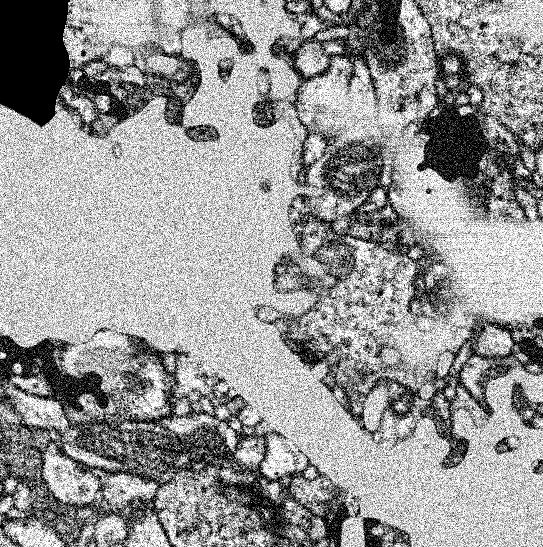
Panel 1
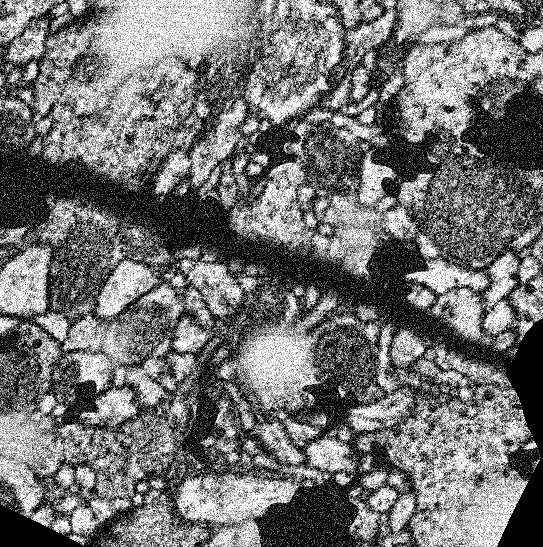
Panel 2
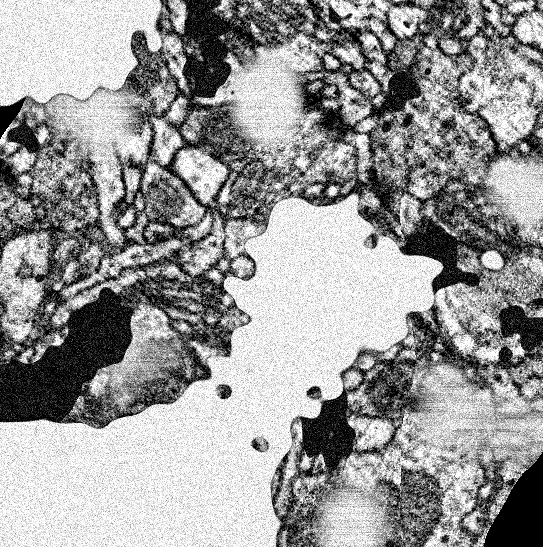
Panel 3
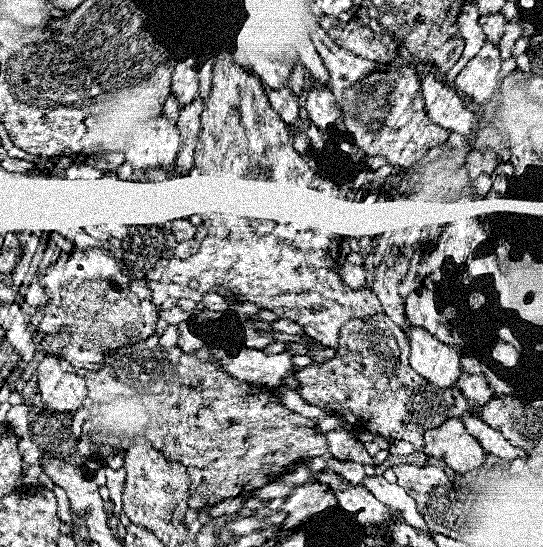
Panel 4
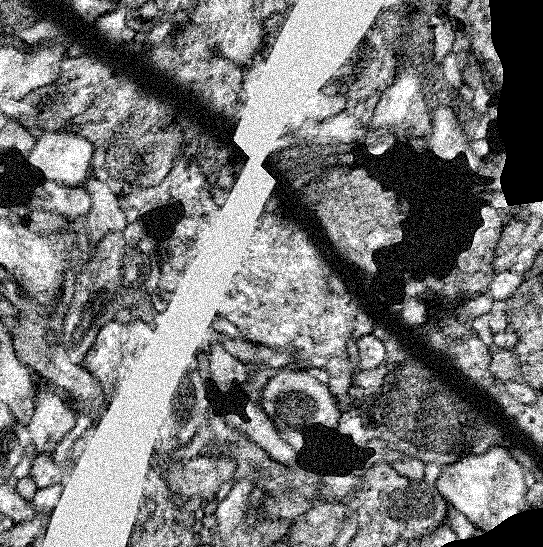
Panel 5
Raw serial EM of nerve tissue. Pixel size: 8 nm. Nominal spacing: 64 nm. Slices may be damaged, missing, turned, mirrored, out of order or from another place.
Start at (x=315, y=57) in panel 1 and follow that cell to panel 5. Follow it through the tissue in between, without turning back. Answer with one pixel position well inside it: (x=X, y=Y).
(x=334, y=483)

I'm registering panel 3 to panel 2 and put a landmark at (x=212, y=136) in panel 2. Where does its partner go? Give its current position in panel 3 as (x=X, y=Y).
(x=420, y=208)

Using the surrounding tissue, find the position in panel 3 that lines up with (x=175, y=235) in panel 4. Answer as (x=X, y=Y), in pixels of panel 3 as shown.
(x=368, y=382)

